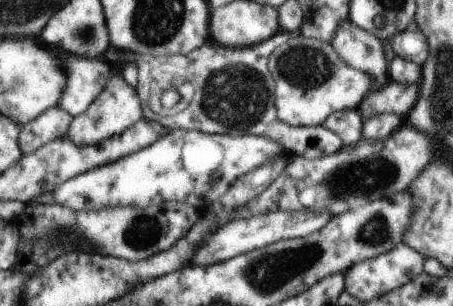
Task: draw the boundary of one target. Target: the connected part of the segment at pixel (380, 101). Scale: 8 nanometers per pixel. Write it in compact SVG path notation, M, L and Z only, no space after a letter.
M388 81L381 88L368 93L357 110L364 120L378 114L396 114L404 118L415 105L418 95L417 87Z

